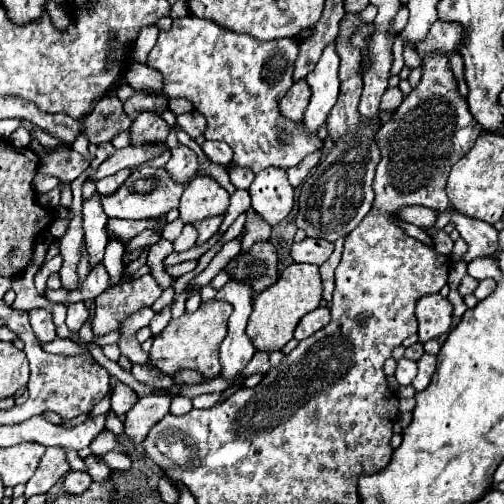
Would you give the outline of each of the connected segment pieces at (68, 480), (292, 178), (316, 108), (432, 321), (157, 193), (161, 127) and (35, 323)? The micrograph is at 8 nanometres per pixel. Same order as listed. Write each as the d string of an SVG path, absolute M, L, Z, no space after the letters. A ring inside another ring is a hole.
M67 472L65 476L65 490L69 494L83 494L91 486L91 476L87 472Z
M313 152L313 154L307 156L303 162L299 162L295 168L289 168L289 170L287 170L289 184L291 184L293 188L297 188L297 186L305 180L305 176L309 174L309 170L311 170L319 160L321 160L321 152Z
M329 44L323 48L323 54L315 66L315 70L305 78L311 88L311 102L305 110L303 124L309 132L319 130L319 126L327 120L329 110L337 102L339 94L339 56L335 52L335 46Z
M427 294L417 300L415 316L419 320L419 342L427 342L431 338L439 338L441 334L451 330L451 312L453 306L441 294Z
M139 166L135 170L131 170L131 176L125 180L125 184L115 190L109 196L101 196L101 208L107 214L107 218L123 218L123 220L147 220L147 218L157 218L163 216L167 210L177 208L179 206L179 196L183 194L185 184L175 184L167 172L163 172L163 168L149 168L149 166ZM137 180L151 180L151 190L149 192L135 192L135 182Z
M143 112L129 128L131 132L131 146L145 146L145 144L157 144L165 142L169 134L169 126L165 120L157 114Z
M35 308L35 310L29 310L29 324L37 336L39 342L51 342L55 340L55 324L53 324L53 316L49 310L45 308Z

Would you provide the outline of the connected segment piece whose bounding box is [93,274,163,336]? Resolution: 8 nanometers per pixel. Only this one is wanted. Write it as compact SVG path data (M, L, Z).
M151 274L135 282L121 282L117 288L105 290L97 298L97 314L93 322L95 336L103 336L119 328L125 316L151 306L161 296L161 286Z

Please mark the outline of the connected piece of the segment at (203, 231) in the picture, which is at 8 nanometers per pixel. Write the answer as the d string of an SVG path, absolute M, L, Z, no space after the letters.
M223 215L213 216L213 218L207 218L207 220L201 220L199 224L195 222L193 226L197 228L197 232L199 232L199 238L197 238L197 246L201 246L201 244L205 244L217 230L219 230L219 226L221 226L221 222L223 222Z

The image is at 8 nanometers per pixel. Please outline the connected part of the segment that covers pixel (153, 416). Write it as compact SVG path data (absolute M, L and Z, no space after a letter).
M153 394L153 396L139 398L139 402L125 414L127 420L123 424L125 426L123 434L135 446L139 446L145 440L151 426L169 412L169 402L171 402L171 396L155 396Z

